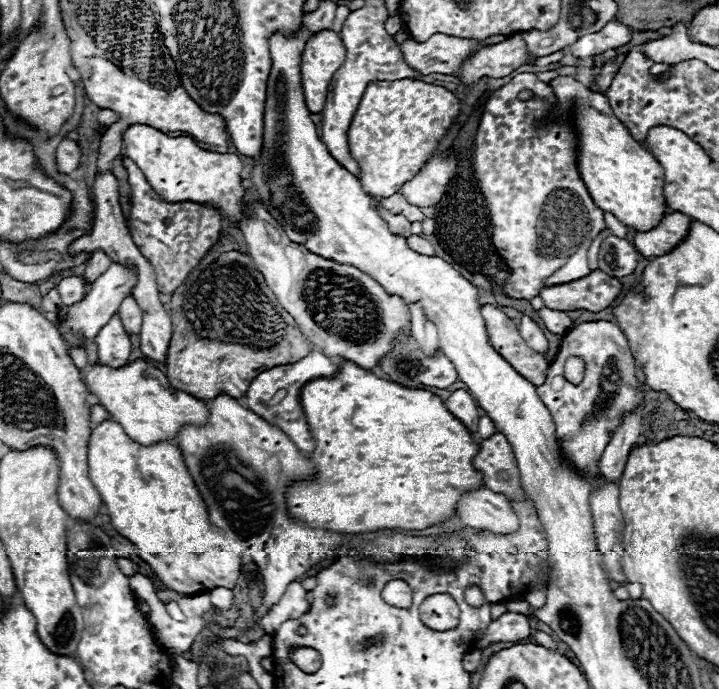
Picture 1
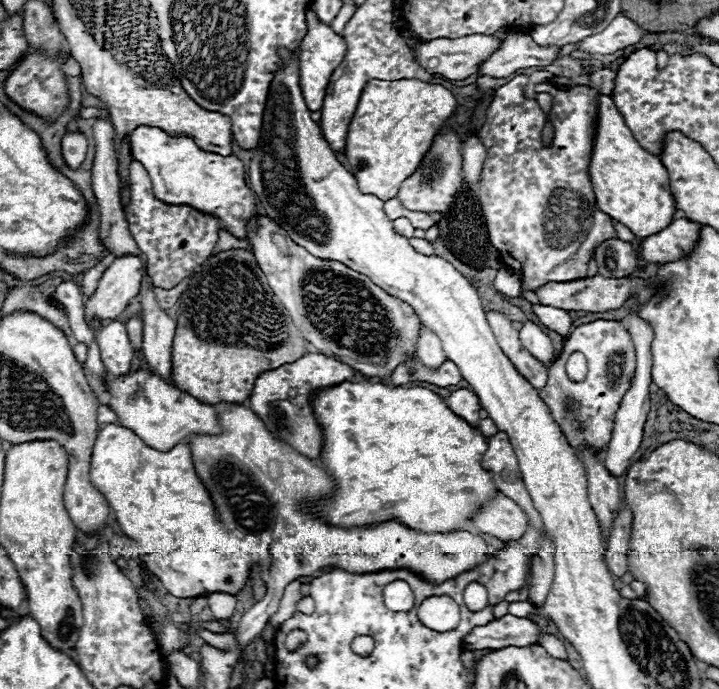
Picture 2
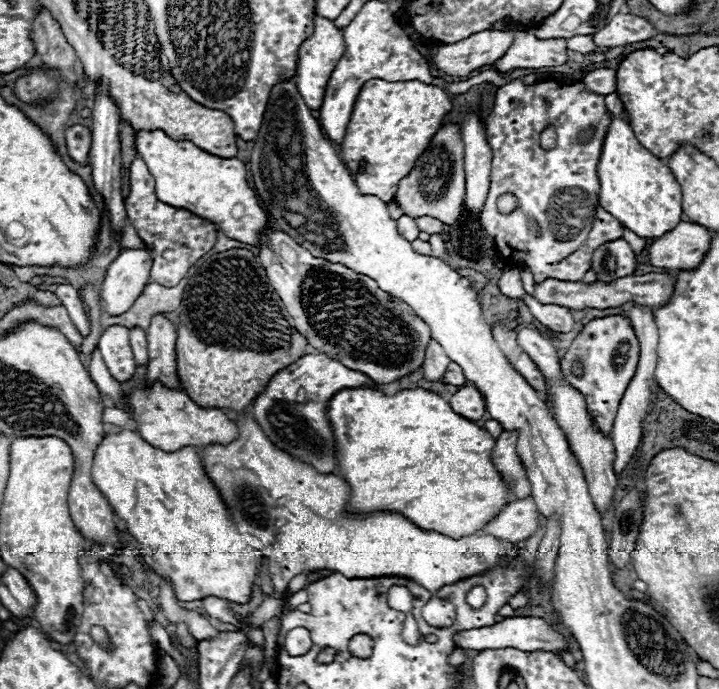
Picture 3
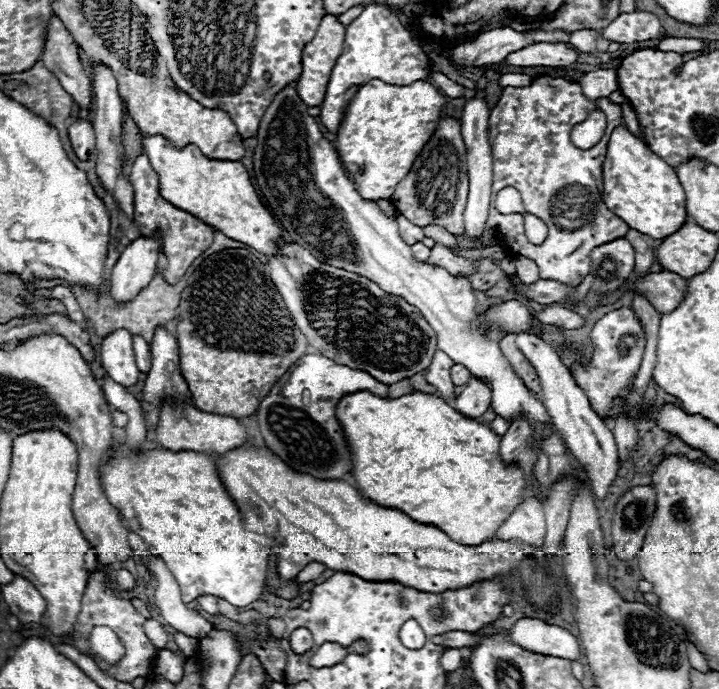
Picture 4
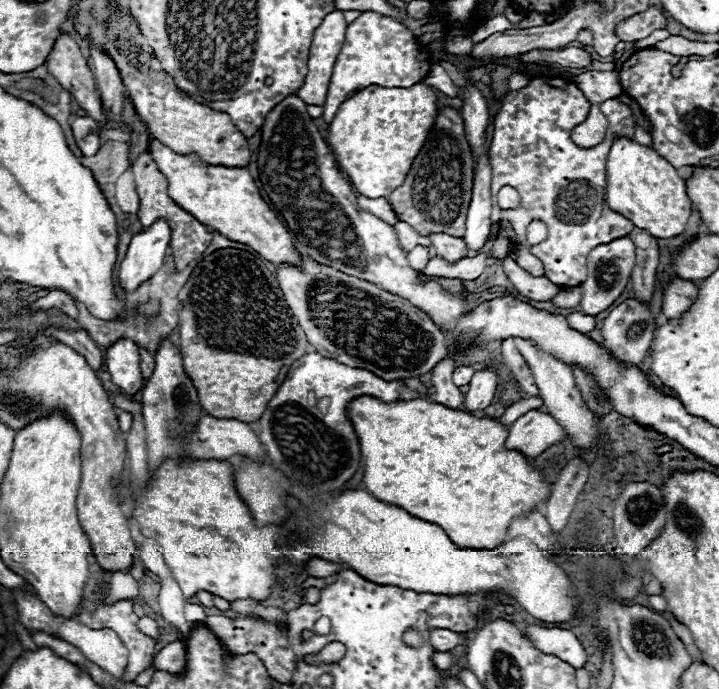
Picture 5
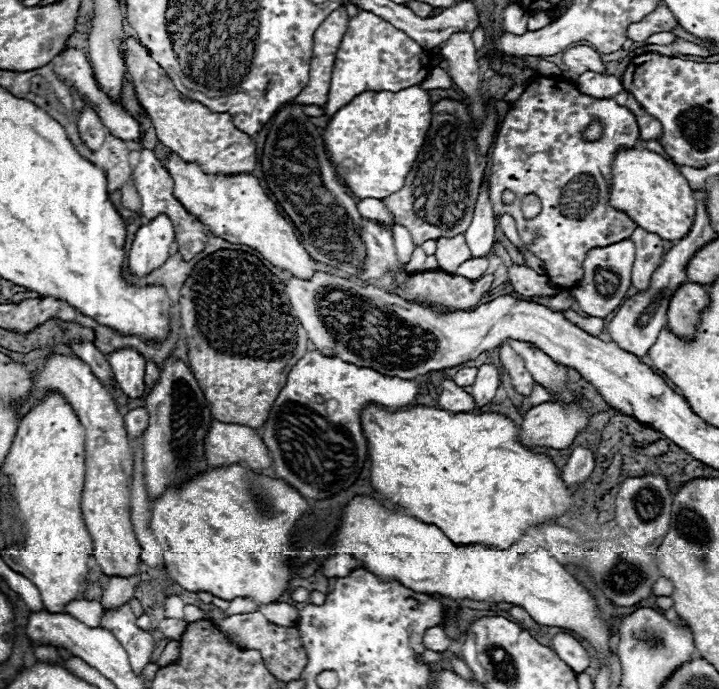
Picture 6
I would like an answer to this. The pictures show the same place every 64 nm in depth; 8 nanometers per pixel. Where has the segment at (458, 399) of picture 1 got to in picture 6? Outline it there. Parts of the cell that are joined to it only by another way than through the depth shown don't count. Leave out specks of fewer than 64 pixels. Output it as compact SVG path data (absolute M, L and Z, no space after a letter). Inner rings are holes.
M484 364L478 368L478 374L476 374L476 380L472 384L472 398L474 398L474 404L476 408L482 408L486 404L492 402L496 390L500 386L500 372L494 364Z

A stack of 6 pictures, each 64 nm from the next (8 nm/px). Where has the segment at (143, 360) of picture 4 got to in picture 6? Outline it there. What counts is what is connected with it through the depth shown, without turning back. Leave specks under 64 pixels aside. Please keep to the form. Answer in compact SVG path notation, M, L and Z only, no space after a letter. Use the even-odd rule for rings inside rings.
M146 360L146 368L144 368L144 382L146 382L146 386L148 388L152 388L154 386L154 382L158 380L158 366L154 364L154 362L150 362L150 360Z

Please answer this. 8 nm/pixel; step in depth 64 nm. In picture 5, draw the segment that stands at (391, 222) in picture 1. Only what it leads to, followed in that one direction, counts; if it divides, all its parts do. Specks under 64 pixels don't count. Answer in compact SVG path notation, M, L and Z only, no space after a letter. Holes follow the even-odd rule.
M398 220L396 224L396 232L398 232L398 240L400 240L400 244L402 244L402 248L404 250L412 250L414 246L418 246L418 244L422 244L422 246L430 246L430 240L428 240L428 236L420 236L408 222L404 222L404 220Z

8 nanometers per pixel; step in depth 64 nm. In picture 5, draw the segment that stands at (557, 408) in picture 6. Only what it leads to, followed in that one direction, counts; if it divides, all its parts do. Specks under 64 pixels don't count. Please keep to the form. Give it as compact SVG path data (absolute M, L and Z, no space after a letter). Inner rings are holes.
M530 410L510 426L506 450L518 450L532 462L538 454L560 444L564 438L566 432L546 410Z

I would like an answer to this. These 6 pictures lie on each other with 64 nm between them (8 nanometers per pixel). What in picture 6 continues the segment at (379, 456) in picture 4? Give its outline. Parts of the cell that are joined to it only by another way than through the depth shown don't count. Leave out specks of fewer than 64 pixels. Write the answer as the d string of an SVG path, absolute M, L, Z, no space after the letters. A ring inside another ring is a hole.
M366 404L360 412L360 424L368 442L372 488L414 518L438 526L456 546L510 548L524 536L524 530L530 524L564 516L572 510L576 500L576 492L568 492L562 484L552 458L516 442L518 428L502 414L452 414L422 404L388 410L378 404Z

